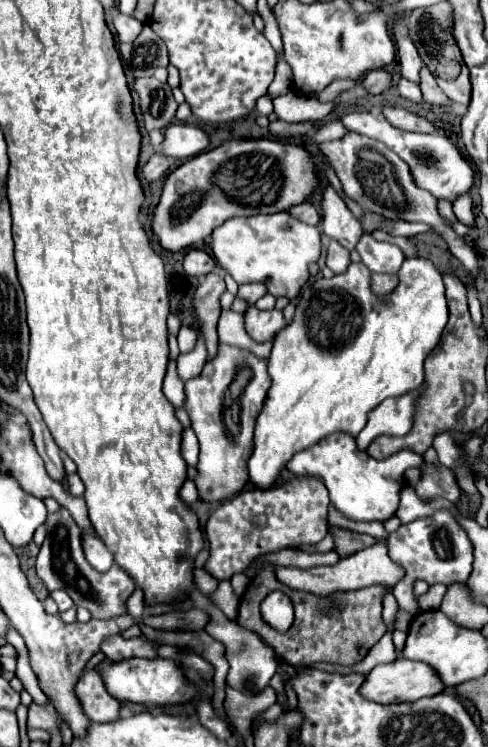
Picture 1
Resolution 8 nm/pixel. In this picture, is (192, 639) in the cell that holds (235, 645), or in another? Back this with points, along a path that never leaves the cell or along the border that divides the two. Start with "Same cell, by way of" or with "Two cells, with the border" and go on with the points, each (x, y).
Two cells, with the border (204, 629), (210, 637), (220, 641), (226, 647), (226, 659), (230, 663), (230, 670), (228, 671), (228, 677), (226, 677), (228, 686)

